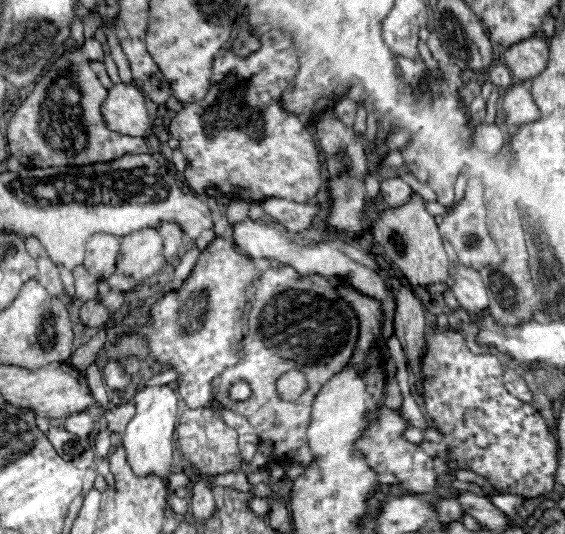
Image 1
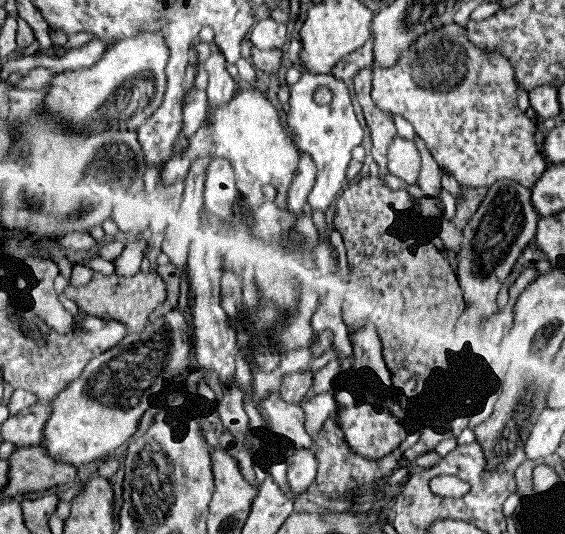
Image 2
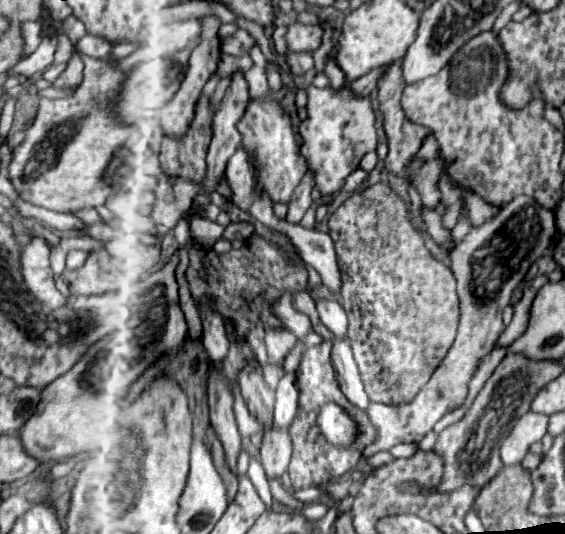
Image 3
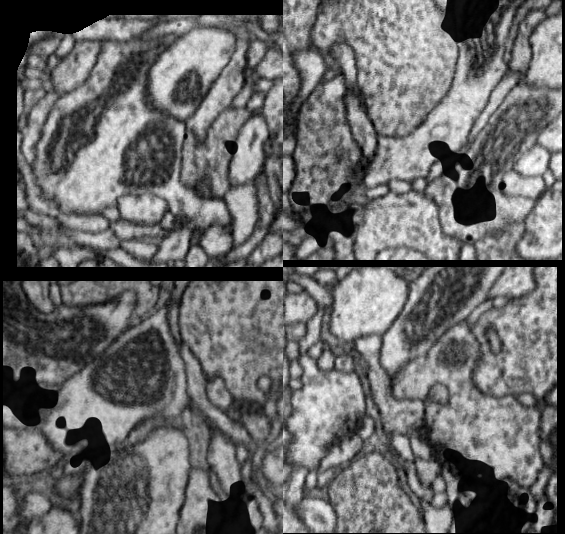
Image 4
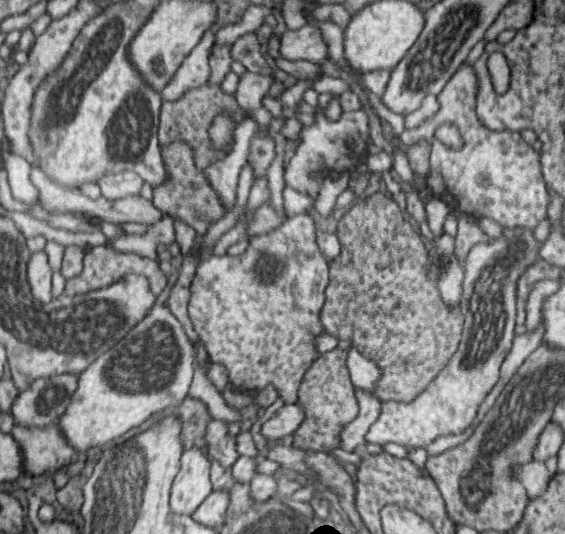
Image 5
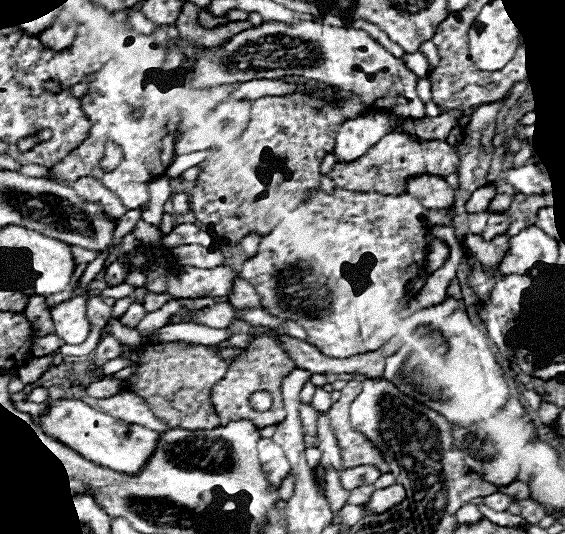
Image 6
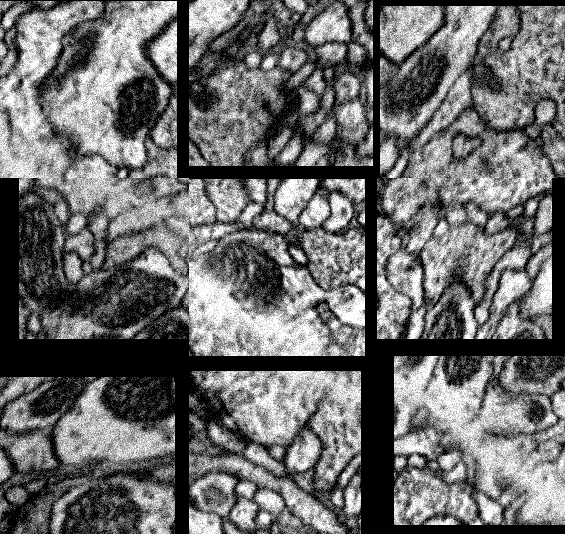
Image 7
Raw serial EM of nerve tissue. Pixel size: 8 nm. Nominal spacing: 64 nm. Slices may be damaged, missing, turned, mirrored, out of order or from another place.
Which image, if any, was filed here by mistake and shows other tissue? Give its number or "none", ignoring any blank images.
1

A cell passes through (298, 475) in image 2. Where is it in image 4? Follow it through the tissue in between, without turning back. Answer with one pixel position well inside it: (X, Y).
(279, 467)

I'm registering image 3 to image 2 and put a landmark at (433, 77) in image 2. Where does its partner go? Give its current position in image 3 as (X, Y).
(466, 80)

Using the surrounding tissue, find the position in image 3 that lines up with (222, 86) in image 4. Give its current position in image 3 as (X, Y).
(199, 66)

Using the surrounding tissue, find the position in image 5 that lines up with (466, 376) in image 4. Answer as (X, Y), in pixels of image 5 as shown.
(475, 110)

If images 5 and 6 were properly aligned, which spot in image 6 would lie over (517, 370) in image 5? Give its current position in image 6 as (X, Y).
(291, 10)

